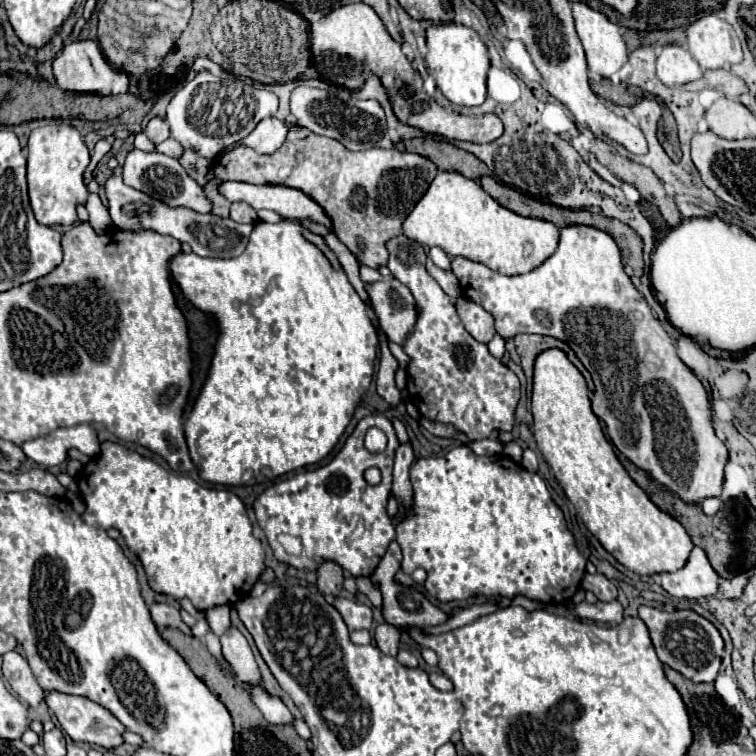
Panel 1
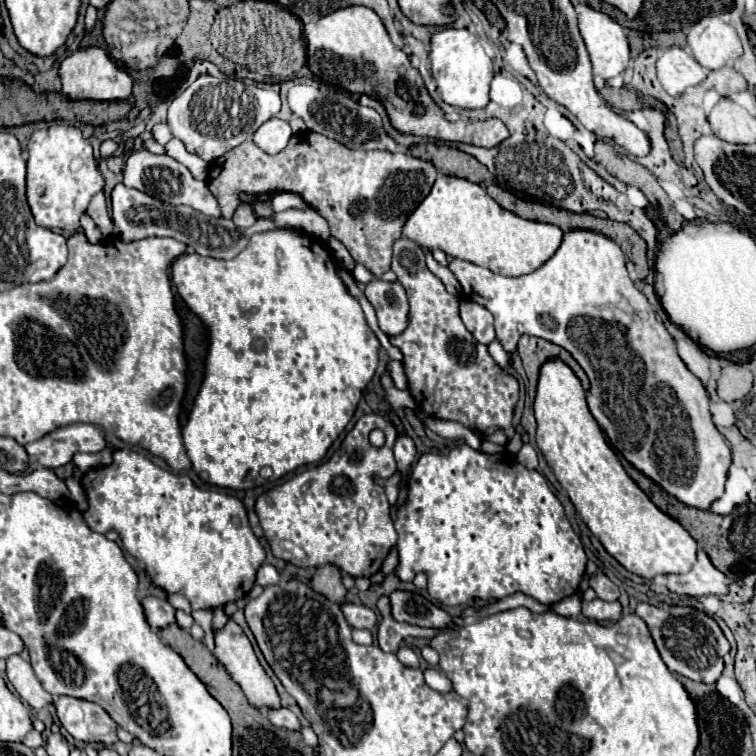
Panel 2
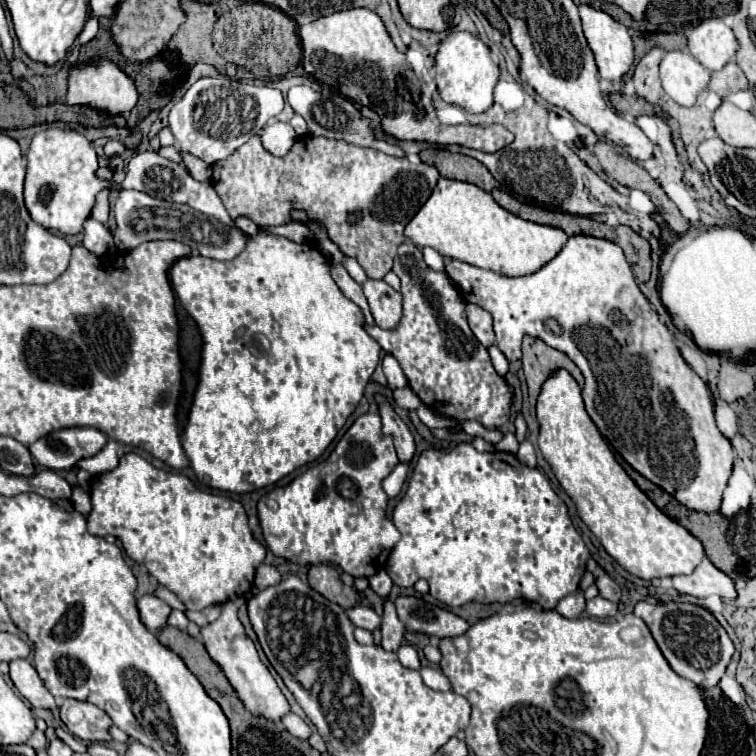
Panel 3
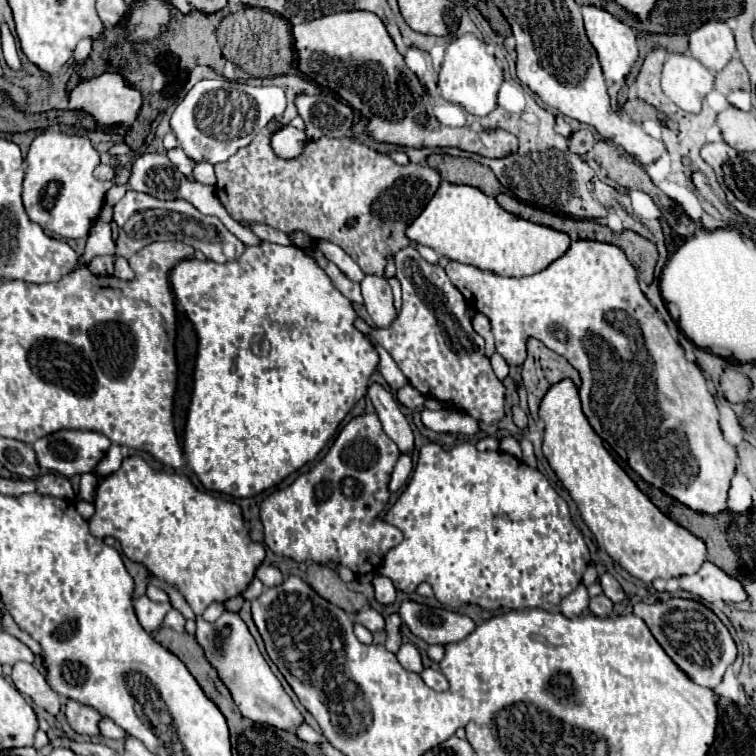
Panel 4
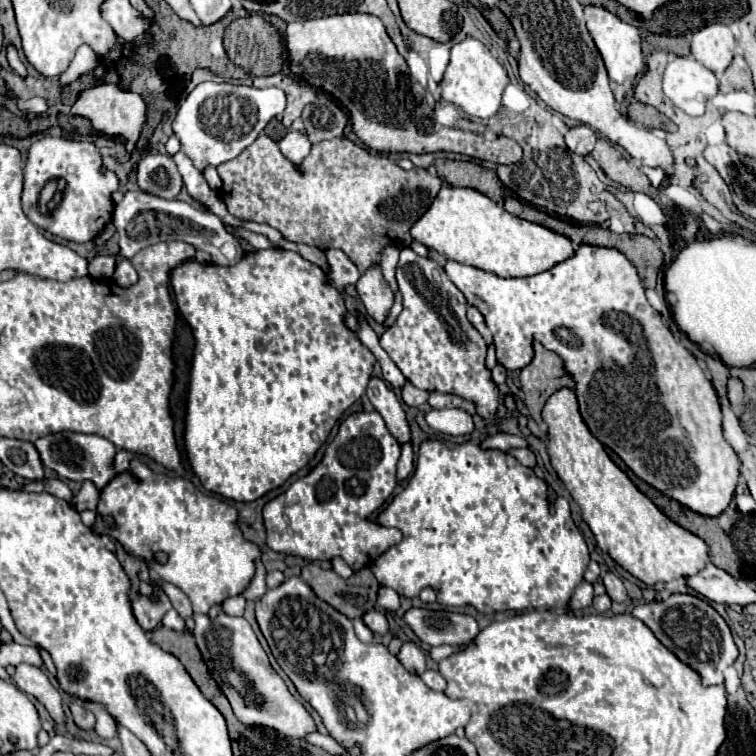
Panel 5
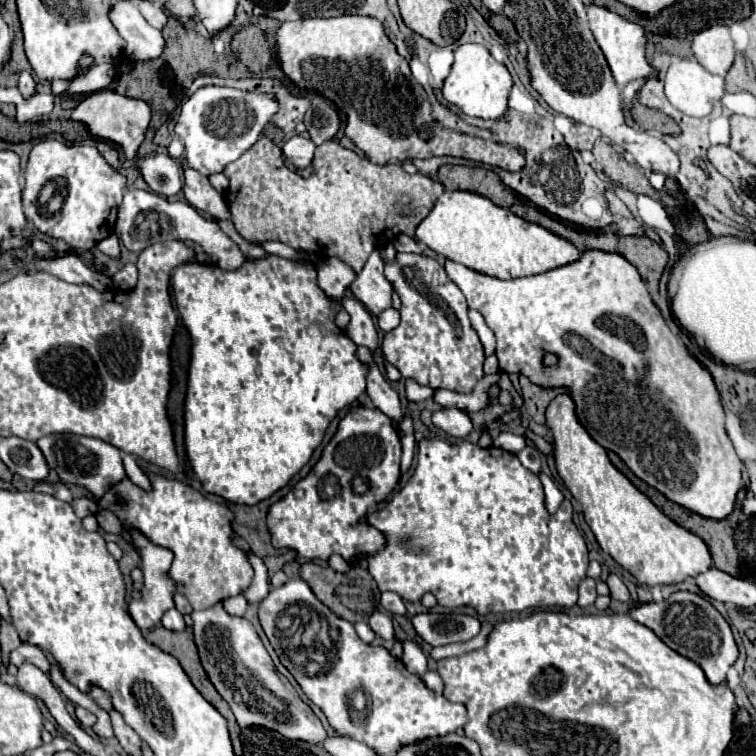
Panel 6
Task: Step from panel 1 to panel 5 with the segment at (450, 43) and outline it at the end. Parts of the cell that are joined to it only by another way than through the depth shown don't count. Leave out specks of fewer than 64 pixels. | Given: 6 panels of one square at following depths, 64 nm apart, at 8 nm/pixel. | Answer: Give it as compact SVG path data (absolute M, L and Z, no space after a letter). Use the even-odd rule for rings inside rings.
M466 38L464 42L452 48L450 64L442 78L442 98L460 106L468 116L490 118L502 108L502 92L508 82L510 78L504 66L490 54L490 50L482 42Z

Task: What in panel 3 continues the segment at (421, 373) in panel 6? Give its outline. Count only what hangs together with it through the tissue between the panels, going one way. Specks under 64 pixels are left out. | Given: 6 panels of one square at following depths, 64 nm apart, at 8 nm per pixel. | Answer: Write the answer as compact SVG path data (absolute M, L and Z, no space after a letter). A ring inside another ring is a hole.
M404 242L398 248L392 272L402 282L400 292L402 292L404 312L402 312L400 324L394 330L366 326L366 332L380 344L382 350L386 350L388 354L392 354L398 360L398 364L402 366L402 370L410 382L410 388L418 394L418 398L426 406L434 408L436 412L440 412L444 416L456 418L456 420L476 420L484 428L500 428L502 424L506 424L508 416L510 416L510 404L514 398L512 390L510 390L508 382L496 374L496 370L490 362L488 350L472 334L468 320L466 320L466 312L464 312L466 302L460 296L460 292L450 284L450 280L444 272L436 272L426 266L426 262L422 260L422 250L412 242Z

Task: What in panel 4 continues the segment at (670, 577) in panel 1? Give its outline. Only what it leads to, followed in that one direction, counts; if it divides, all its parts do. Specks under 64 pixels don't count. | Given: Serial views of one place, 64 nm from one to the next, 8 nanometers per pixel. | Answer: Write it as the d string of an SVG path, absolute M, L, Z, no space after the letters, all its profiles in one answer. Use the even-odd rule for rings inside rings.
M704 562L702 568L692 576L680 576L680 588L692 592L706 602L744 602L748 598L740 580L728 576L712 562Z

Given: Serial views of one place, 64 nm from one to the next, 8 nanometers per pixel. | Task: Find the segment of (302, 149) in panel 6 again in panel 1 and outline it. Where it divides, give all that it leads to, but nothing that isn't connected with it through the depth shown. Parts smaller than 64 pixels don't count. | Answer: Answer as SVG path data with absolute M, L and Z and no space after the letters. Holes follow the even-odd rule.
M266 118L240 144L248 144L250 148L254 148L260 154L272 154L284 144L288 130L290 128L286 122L282 122L278 118Z

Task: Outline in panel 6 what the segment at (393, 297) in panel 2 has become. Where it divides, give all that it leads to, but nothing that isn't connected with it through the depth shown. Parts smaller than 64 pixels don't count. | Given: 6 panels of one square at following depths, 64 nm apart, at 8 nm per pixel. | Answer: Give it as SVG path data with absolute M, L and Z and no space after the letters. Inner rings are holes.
M374 248L362 268L350 284L350 292L364 302L376 316L392 306L392 286L384 278L384 262L380 250Z

